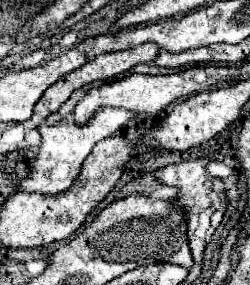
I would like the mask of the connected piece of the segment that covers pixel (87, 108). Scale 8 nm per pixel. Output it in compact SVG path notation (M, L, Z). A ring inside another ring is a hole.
M210 65L202 67L190 67L180 73L168 73L168 75L128 75L120 81L106 83L98 89L90 89L84 99L74 107L72 111L72 123L84 125L90 121L92 113L98 113L104 107L116 107L116 109L128 109L136 115L146 113L150 117L156 117L166 105L174 103L180 97L190 97L194 93L202 93L210 89Z

